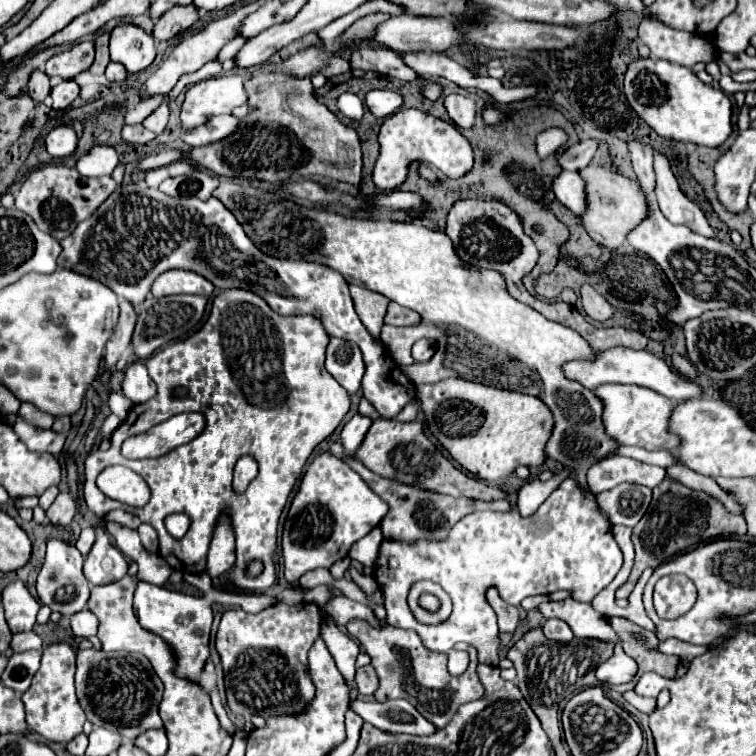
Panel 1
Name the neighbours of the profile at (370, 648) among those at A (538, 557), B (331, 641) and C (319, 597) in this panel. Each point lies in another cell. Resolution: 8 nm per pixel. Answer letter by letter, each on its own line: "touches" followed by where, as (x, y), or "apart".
A: touches (440, 651)
B: touches (351, 636)
C: apart

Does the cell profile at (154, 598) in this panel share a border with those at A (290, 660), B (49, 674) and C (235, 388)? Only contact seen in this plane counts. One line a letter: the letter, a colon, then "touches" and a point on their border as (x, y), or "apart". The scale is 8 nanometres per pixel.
A: touches (247, 611)
B: apart
C: touches (193, 573)

